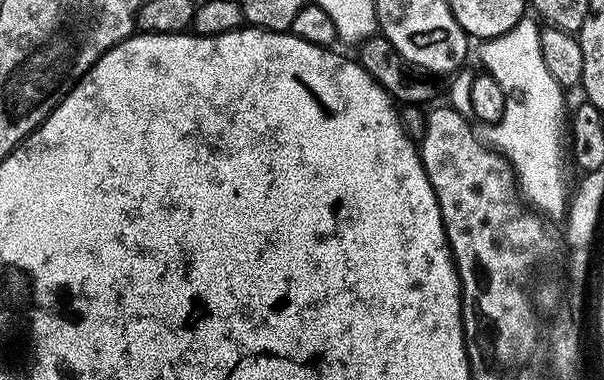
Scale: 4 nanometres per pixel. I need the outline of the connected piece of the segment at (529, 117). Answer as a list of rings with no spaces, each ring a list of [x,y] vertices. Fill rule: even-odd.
[[[531,16],[521,17],[519,23],[510,27],[497,37],[489,37],[483,42],[480,49],[480,61],[483,68],[493,77],[498,79],[498,87],[506,95],[506,111],[502,119],[496,125],[491,126],[492,141],[491,148],[502,156],[512,166],[513,173],[516,174],[516,184],[519,188],[521,198],[535,212],[545,218],[558,219],[565,216],[569,206],[570,195],[564,187],[564,157],[566,161],[566,149],[560,146],[560,140],[566,137],[566,109],[564,113],[565,90],[560,88],[558,83],[554,83],[554,78],[550,76],[550,71],[546,71],[546,63],[542,59],[542,43],[540,42],[541,26],[537,24]]]

